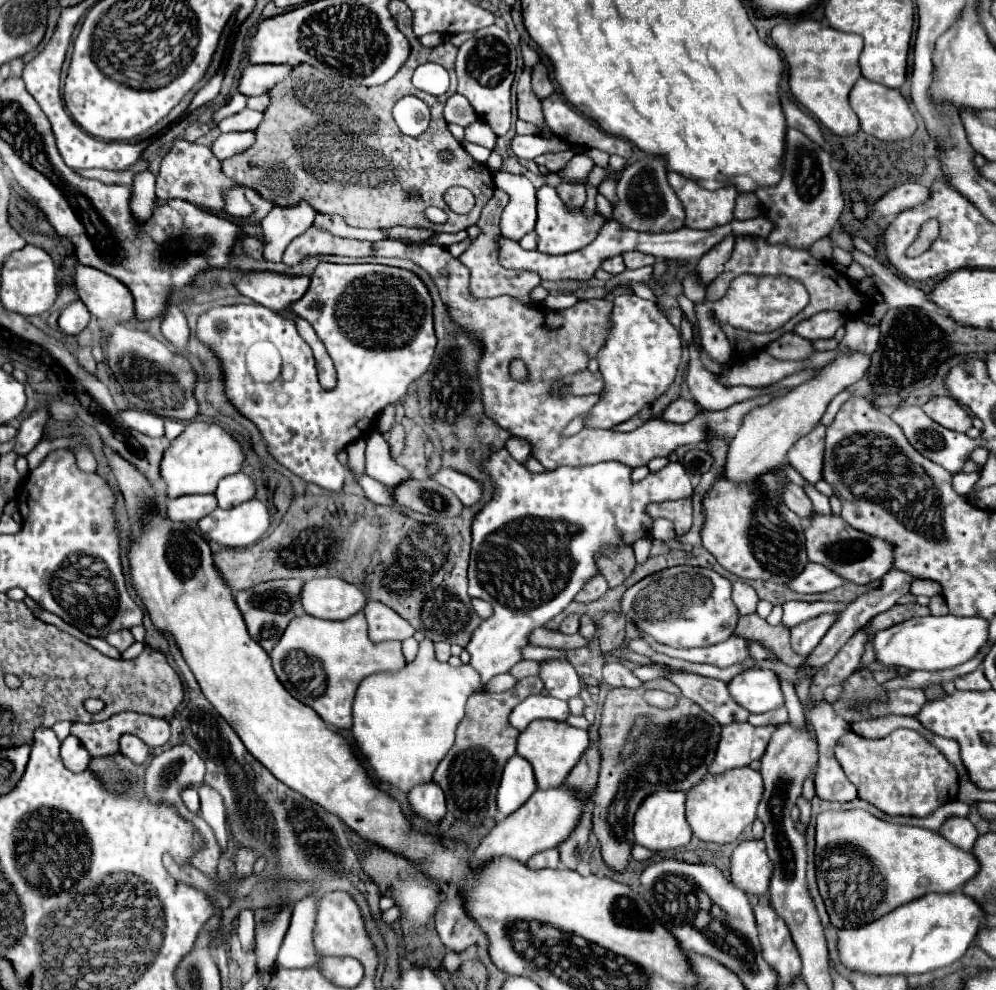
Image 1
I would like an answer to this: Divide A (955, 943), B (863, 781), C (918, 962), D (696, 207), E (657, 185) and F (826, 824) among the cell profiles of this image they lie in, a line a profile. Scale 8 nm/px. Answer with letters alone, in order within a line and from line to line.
A C
B
D
E
F

